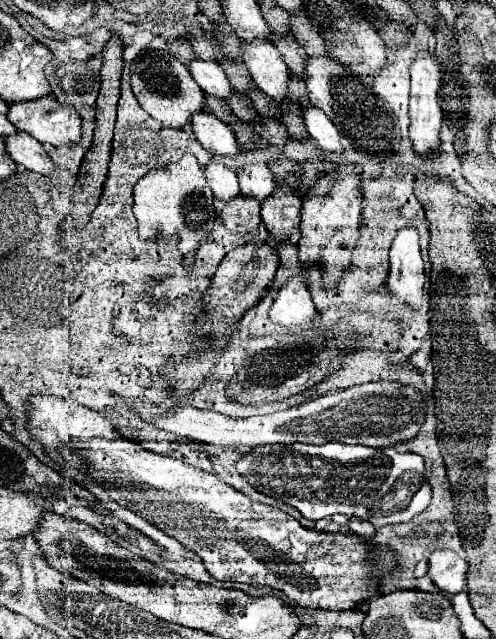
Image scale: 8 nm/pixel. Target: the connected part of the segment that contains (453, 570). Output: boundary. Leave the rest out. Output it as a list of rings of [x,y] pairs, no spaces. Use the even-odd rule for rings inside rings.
[[[435,550],[429,556],[429,578],[433,584],[449,594],[457,594],[467,584],[467,560],[451,550]]]

